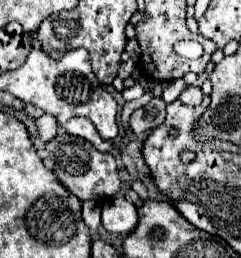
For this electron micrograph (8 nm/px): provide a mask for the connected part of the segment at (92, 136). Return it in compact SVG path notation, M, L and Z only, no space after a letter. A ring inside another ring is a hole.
M83 117L71 119L71 121L67 121L65 131L71 133L71 135L77 135L77 137L87 139L87 141L89 141L95 149L99 149L99 151L111 151L111 147L113 147L113 141L103 139L103 137L95 131L95 125L93 125L89 119L83 119Z

